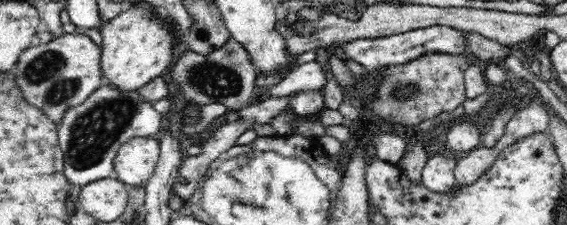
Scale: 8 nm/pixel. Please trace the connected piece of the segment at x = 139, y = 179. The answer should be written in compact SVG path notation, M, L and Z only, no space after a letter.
M133 137L123 143L114 158L117 178L130 186L142 186L154 173L159 160L159 138Z

